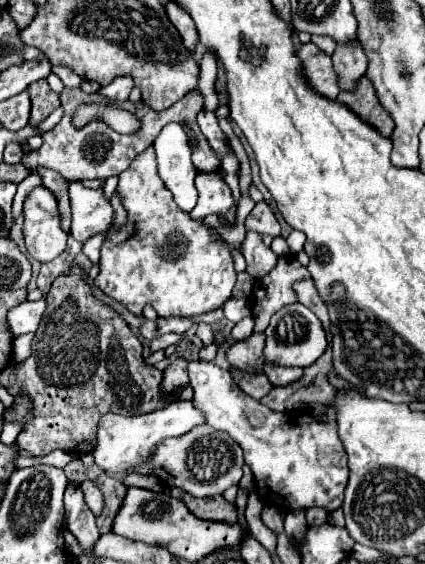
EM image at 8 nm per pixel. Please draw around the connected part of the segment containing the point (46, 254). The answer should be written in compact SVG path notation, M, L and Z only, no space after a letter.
M37 186L25 198L23 210L23 234L27 252L39 262L49 262L57 258L65 250L67 234L59 226L55 196L45 186Z

